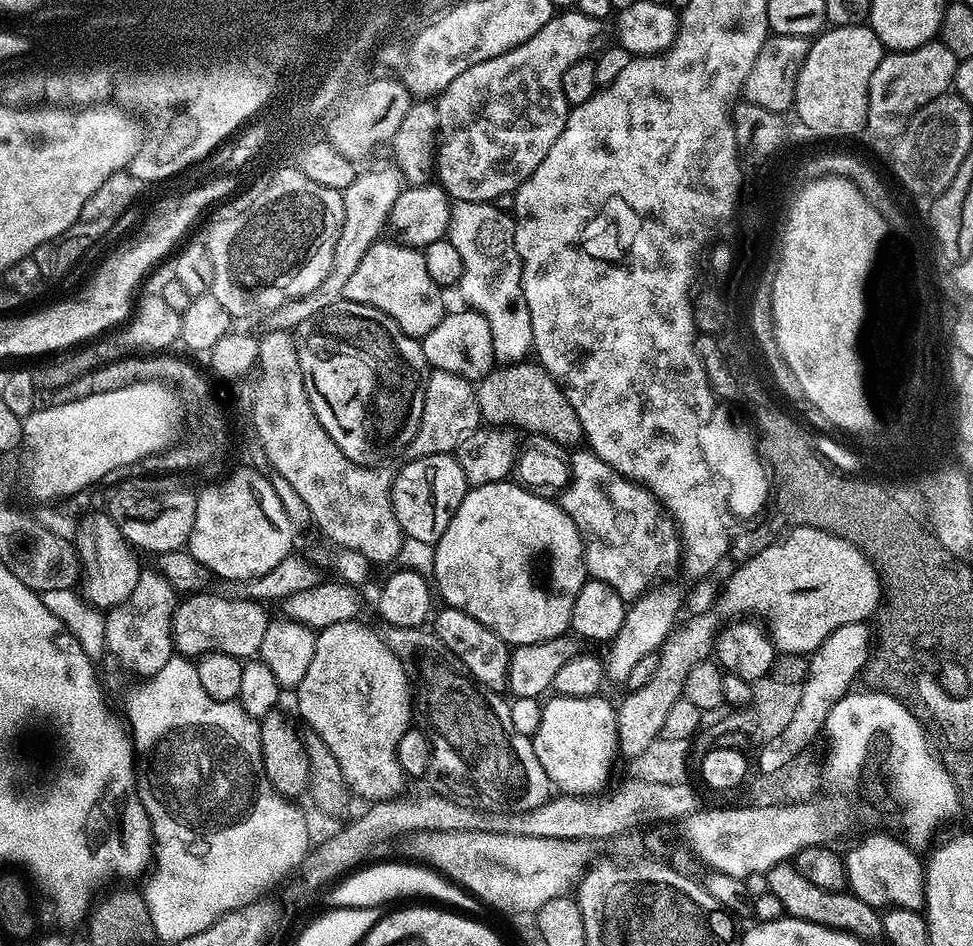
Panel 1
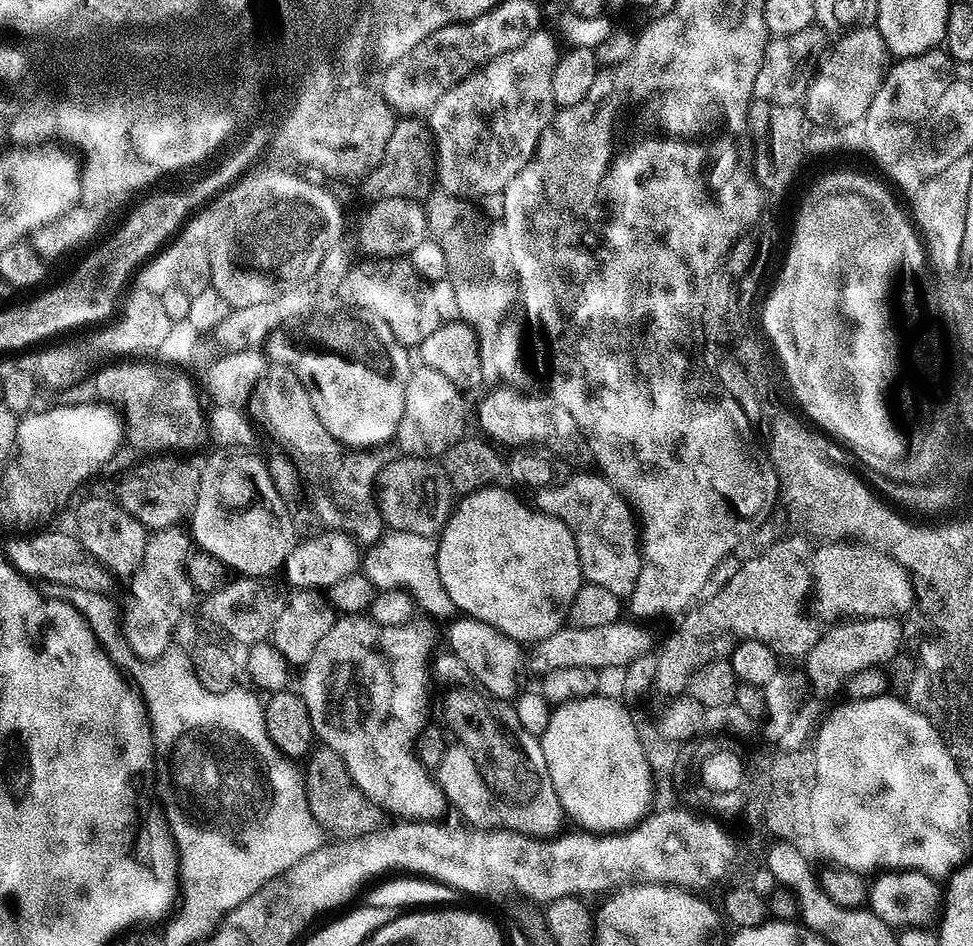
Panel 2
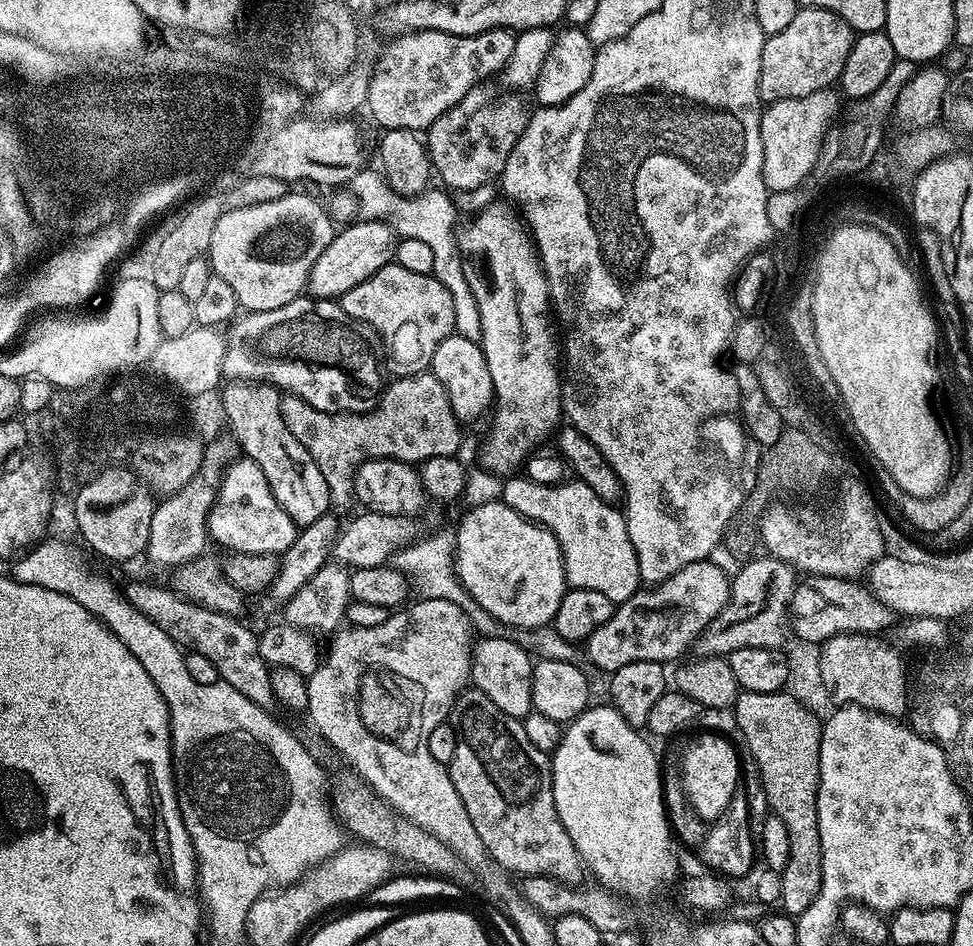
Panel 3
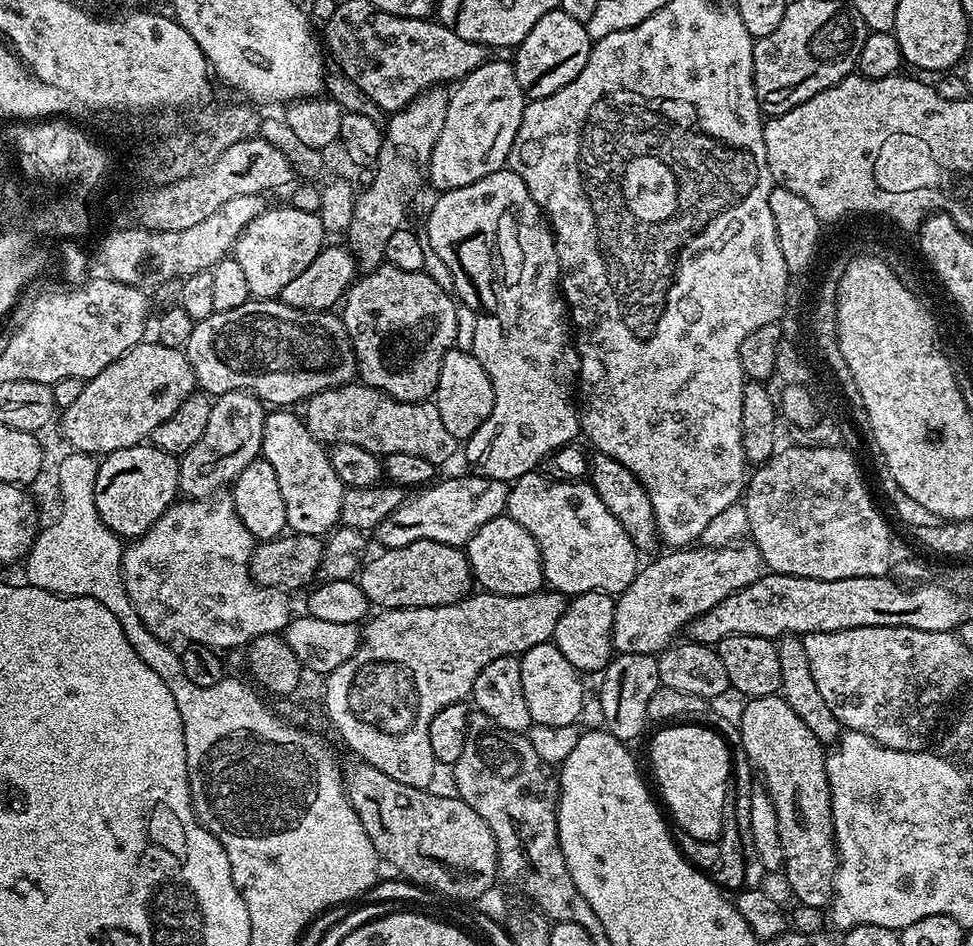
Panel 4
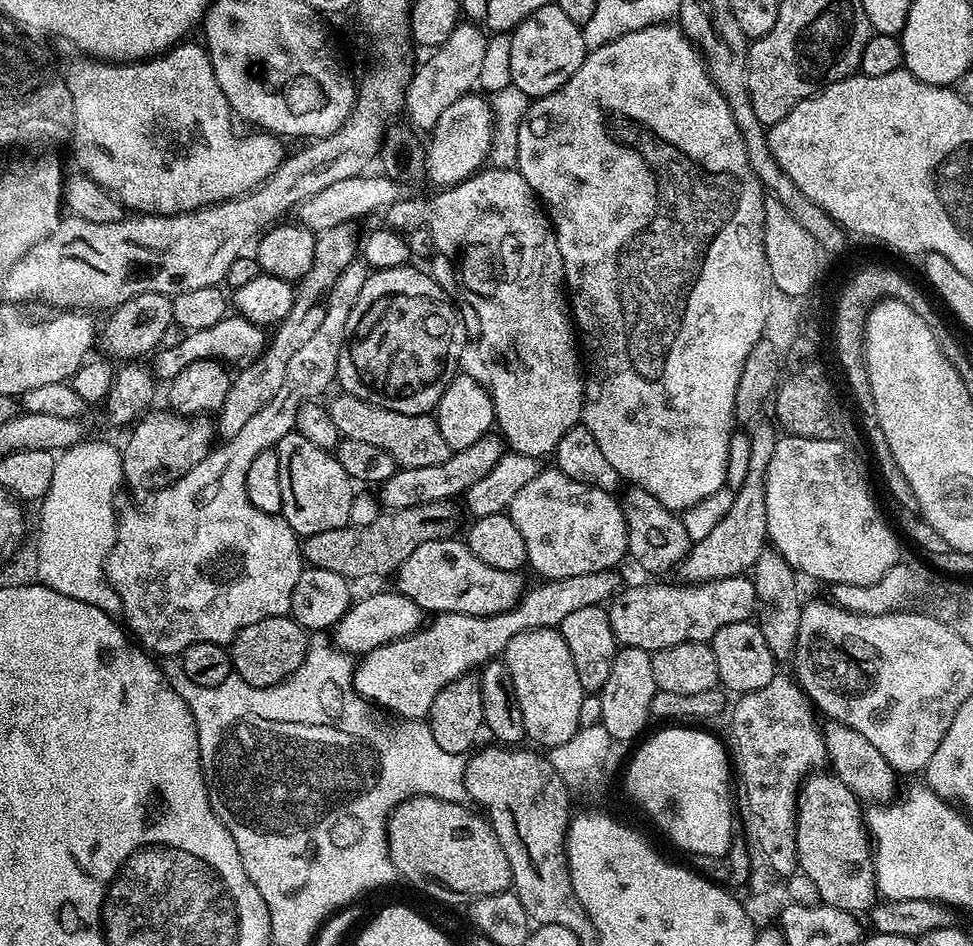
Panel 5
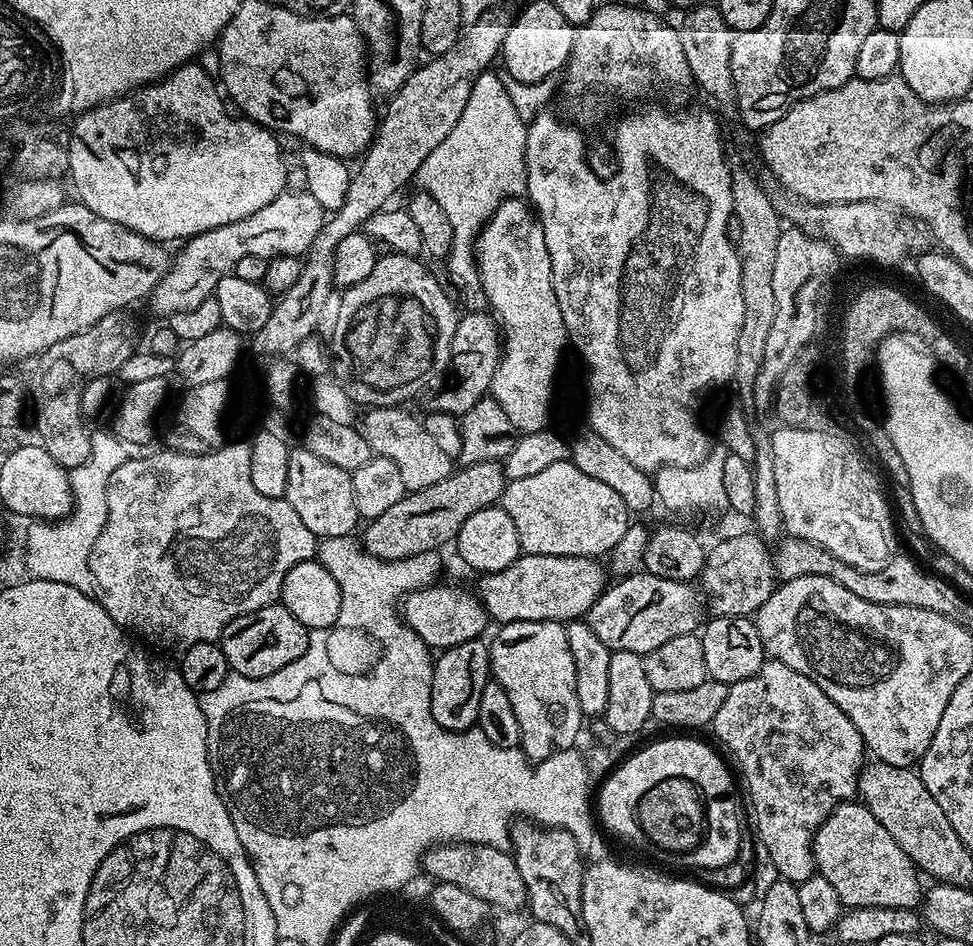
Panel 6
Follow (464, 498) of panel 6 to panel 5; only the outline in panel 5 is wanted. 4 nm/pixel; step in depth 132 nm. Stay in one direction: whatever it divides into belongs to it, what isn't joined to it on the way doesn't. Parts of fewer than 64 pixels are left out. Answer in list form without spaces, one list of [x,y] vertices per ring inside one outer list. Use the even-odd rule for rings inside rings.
[[[450,500],[430,502],[422,506],[410,506],[410,510],[391,510],[380,514],[377,520],[365,528],[345,526],[338,530],[322,530],[322,534],[307,537],[302,544],[302,555],[313,568],[334,570],[350,582],[364,580],[367,576],[391,577],[422,546],[422,542],[447,540],[459,522],[457,505]]]

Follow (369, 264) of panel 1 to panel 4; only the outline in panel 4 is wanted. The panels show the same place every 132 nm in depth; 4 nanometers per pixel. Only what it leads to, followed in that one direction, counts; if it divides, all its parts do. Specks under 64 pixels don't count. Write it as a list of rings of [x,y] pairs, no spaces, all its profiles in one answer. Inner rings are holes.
[[[381,266],[373,272],[361,275],[349,287],[342,301],[342,319],[356,352],[355,367],[358,369],[359,379],[372,388],[390,394],[396,400],[414,402],[429,399],[436,390],[442,358],[456,342],[457,301],[451,295],[448,297],[443,286],[428,275],[427,271],[411,272]]]

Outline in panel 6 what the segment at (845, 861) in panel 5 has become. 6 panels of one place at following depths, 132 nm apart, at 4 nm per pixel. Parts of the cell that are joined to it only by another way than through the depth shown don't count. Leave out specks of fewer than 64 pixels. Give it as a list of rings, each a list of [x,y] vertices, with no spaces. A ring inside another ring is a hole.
[[[845,802],[833,808],[814,834],[812,856],[816,859],[816,872],[834,886],[845,909],[878,906],[915,909],[921,903],[921,873],[863,802]]]

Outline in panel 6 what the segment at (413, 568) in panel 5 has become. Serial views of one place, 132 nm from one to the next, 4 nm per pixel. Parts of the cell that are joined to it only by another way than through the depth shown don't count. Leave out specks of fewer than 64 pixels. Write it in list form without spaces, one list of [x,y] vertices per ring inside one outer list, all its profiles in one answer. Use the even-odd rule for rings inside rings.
[[[522,554],[506,570],[486,572],[479,577],[480,585],[474,588],[484,611],[497,625],[515,620],[530,622],[558,622],[587,617],[590,606],[606,587],[606,568],[599,559],[590,556],[547,556]]]

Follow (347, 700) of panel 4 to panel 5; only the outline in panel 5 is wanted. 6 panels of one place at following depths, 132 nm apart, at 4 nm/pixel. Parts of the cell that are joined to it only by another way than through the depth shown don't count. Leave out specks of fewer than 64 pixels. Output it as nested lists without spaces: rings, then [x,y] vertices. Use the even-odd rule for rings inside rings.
[[[605,570],[590,574],[574,574],[574,578],[544,580],[537,588],[529,587],[513,608],[493,616],[471,616],[453,612],[437,615],[429,619],[417,632],[411,632],[409,636],[403,636],[394,642],[378,646],[372,652],[363,653],[361,660],[364,661],[361,664],[359,661],[355,665],[352,678],[356,693],[363,696],[369,705],[393,712],[401,721],[424,720],[434,698],[438,698],[440,690],[450,686],[450,682],[454,682],[460,676],[467,676],[473,670],[487,664],[488,661],[497,659],[510,642],[510,638],[514,638],[519,632],[535,628],[559,629],[562,618],[567,618],[573,610],[579,610],[585,606],[607,605],[621,591],[622,583],[620,584],[618,573],[619,571],[616,570]]]

